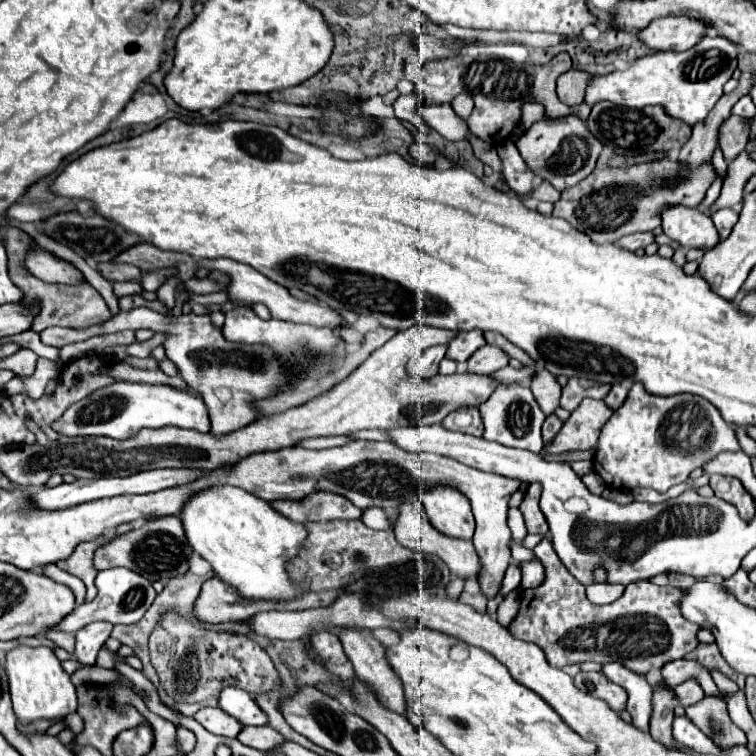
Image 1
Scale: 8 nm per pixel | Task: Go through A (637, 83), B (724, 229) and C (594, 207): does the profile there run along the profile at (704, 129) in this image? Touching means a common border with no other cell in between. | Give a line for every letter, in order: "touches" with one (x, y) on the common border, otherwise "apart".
A: touches (710, 111)
B: apart
C: touches (688, 164)

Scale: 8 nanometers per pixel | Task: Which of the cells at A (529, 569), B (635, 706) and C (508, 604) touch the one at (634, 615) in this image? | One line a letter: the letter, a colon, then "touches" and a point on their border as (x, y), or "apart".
A: touches (544, 574)
B: touches (624, 666)
C: touches (516, 613)

